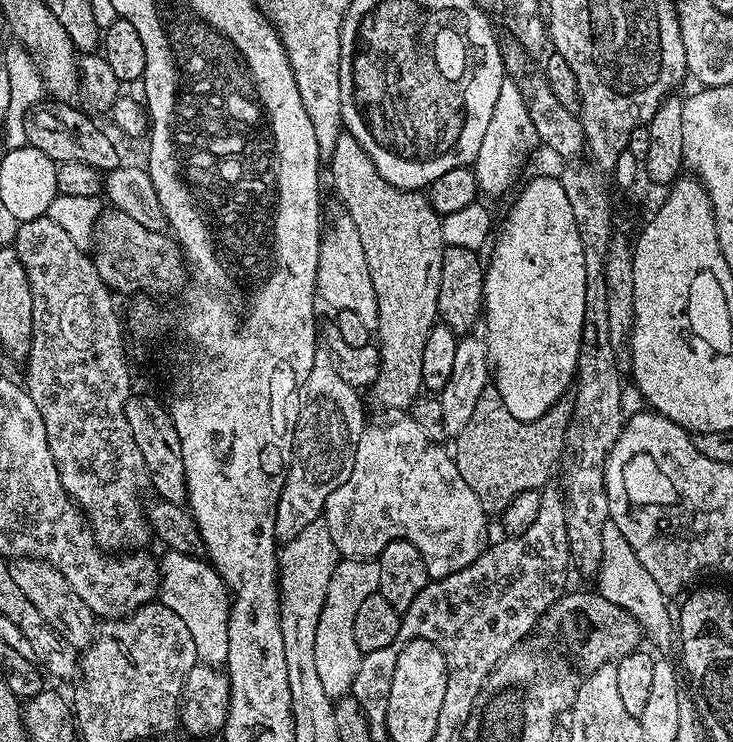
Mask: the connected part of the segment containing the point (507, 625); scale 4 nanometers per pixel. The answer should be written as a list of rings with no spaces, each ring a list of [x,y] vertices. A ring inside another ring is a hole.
[[[552,486],[545,487],[540,492],[538,518],[534,518],[534,526],[530,526],[526,534],[501,539],[501,544],[489,543],[480,557],[470,562],[470,566],[460,572],[443,576],[440,580],[429,579],[426,587],[420,591],[419,603],[424,604],[424,608],[413,606],[402,613],[401,637],[409,640],[428,639],[445,655],[448,671],[448,712],[441,712],[443,716],[460,716],[460,720],[468,720],[474,702],[494,666],[498,666],[501,658],[523,641],[520,639],[532,627],[535,629],[539,625],[540,617],[547,612],[550,605],[564,595],[564,583],[568,580],[568,572],[570,573],[567,517],[565,497],[561,493],[559,496]]]

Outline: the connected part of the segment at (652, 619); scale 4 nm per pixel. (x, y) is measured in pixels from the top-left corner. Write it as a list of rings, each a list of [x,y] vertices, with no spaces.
[[[608,521],[603,527],[602,534],[602,562],[600,571],[596,575],[597,589],[607,601],[625,609],[632,617],[639,621],[645,639],[657,653],[666,654],[676,640],[674,620],[670,618],[667,597],[664,592],[647,573],[646,568],[639,562],[629,542],[623,537],[618,526]]]

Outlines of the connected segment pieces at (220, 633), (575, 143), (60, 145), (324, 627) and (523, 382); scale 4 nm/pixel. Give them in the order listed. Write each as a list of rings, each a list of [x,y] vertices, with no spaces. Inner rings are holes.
[[[169,550],[163,554],[165,555],[164,560],[162,556],[158,564],[162,573],[158,593],[159,603],[166,605],[170,610],[174,610],[174,614],[178,614],[178,618],[182,618],[182,622],[186,622],[186,626],[190,629],[190,638],[194,638],[194,646],[196,647],[199,663],[217,666],[227,665],[230,596],[225,589],[224,580],[217,574],[216,569],[212,567],[207,559],[199,556],[187,556],[184,553],[176,553]]]
[[[515,38],[505,39],[502,44],[504,53],[504,71],[512,77],[521,90],[522,98],[529,108],[530,119],[537,128],[537,138],[541,145],[560,156],[576,156],[585,151],[584,127],[580,124],[576,112],[566,110],[558,98],[550,90],[550,82],[544,77],[539,67],[532,65],[533,57],[525,52],[523,46]]]
[[[45,98],[35,104],[26,114],[27,145],[54,160],[57,165],[64,163],[82,163],[97,170],[100,174],[107,174],[119,168],[122,164],[120,152],[116,144],[91,120],[83,107],[75,103]]]
[[[367,559],[364,560],[364,588],[360,588],[360,584],[352,584],[352,596],[344,596],[344,592],[340,592],[340,604],[322,606],[322,618],[318,618],[318,639],[314,642],[314,654],[318,657],[318,674],[322,677],[322,686],[330,697],[339,698],[351,693],[362,655],[358,650],[358,642],[354,642],[354,617],[358,615],[362,602],[366,602],[370,594],[378,591],[380,591],[380,565]]]
[[[536,176],[516,196],[504,225],[499,225],[498,235],[491,245],[492,257],[487,257],[484,270],[484,311],[482,313],[483,327],[488,327],[486,339],[488,341],[488,358],[490,361],[490,372],[494,377],[494,387],[502,398],[506,410],[514,414],[522,422],[534,422],[542,418],[552,406],[560,400],[565,399],[564,392],[573,387],[576,375],[576,363],[578,362],[578,350],[582,342],[582,326],[586,314],[586,257],[582,255],[582,238],[578,238],[578,222],[574,222],[574,209],[566,198],[566,190],[560,185],[559,179],[553,176]]]

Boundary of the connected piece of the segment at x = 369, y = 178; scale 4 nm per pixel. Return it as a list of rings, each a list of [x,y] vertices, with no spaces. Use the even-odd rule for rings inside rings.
[[[341,132],[338,143],[334,146],[334,154],[330,158],[330,164],[332,164],[332,184],[336,187],[336,196],[344,203],[343,211],[352,219],[354,227],[358,229],[358,238],[362,241],[362,250],[366,254],[366,266],[370,270],[370,278],[374,282],[374,294],[378,298],[378,326],[374,329],[374,332],[378,337],[380,350],[380,373],[373,382],[371,391],[373,393],[384,392],[384,400],[390,407],[400,408],[396,410],[404,410],[411,405],[417,396],[421,395],[422,350],[426,346],[426,337],[430,335],[430,330],[438,323],[438,286],[442,282],[442,254],[446,247],[442,238],[442,226],[440,225],[442,217],[433,210],[431,202],[428,201],[428,197],[423,191],[399,188],[390,182],[386,182],[386,178],[382,178],[382,174],[378,174],[374,162],[370,162],[370,154],[366,154],[366,150],[362,150],[362,146],[358,146],[358,138],[354,138],[348,132]]]

